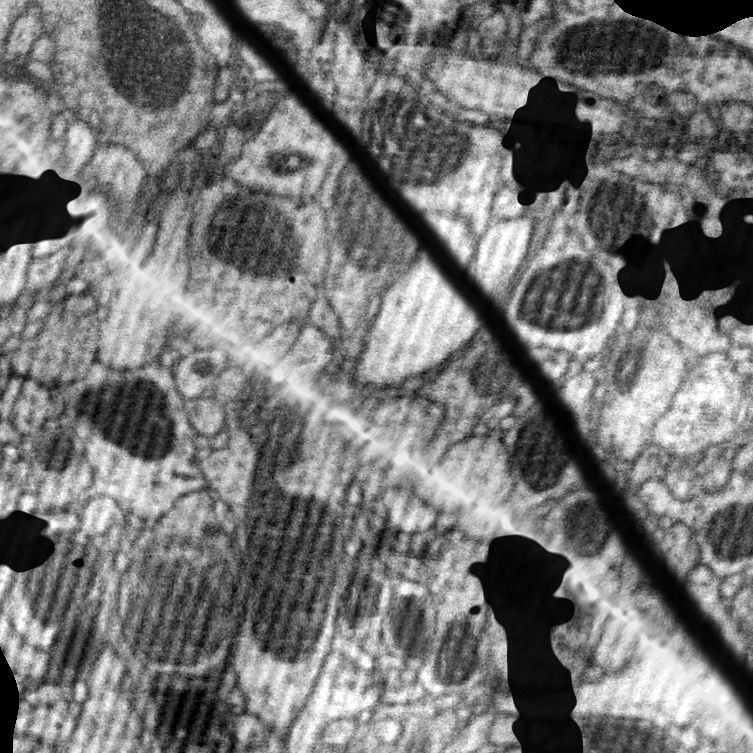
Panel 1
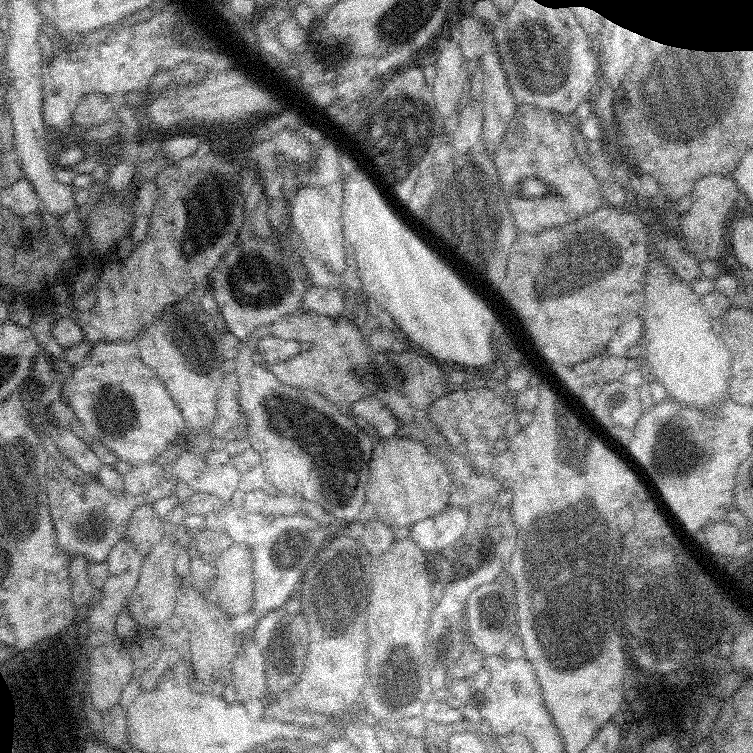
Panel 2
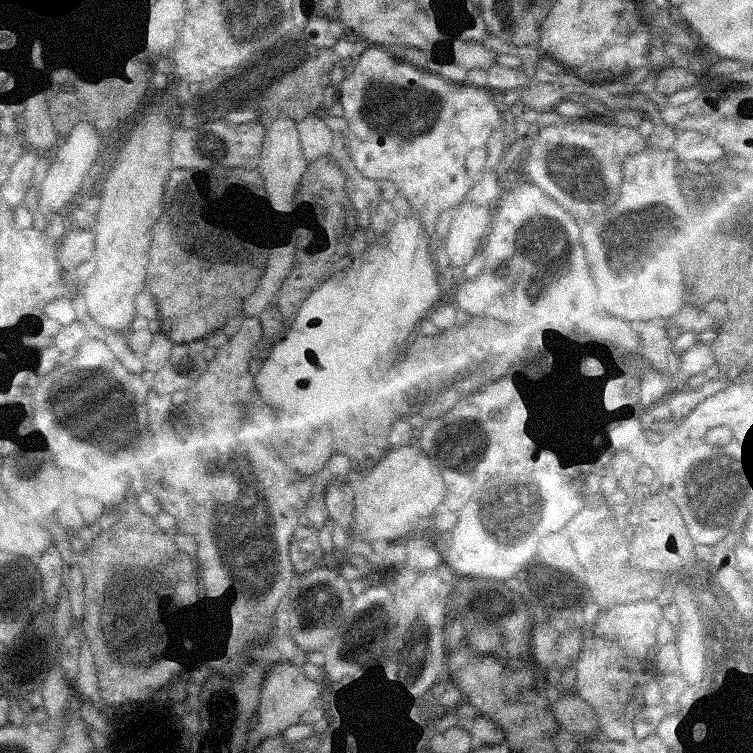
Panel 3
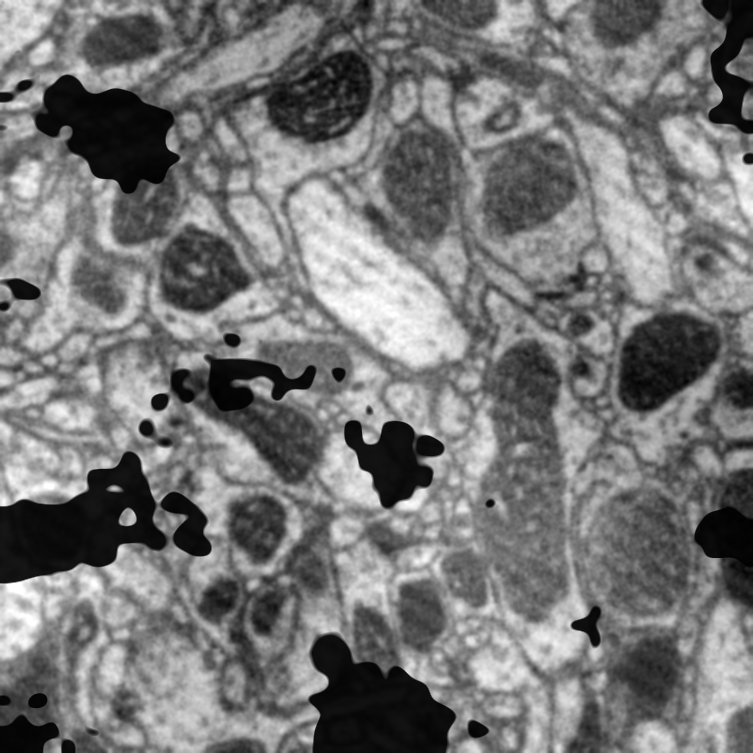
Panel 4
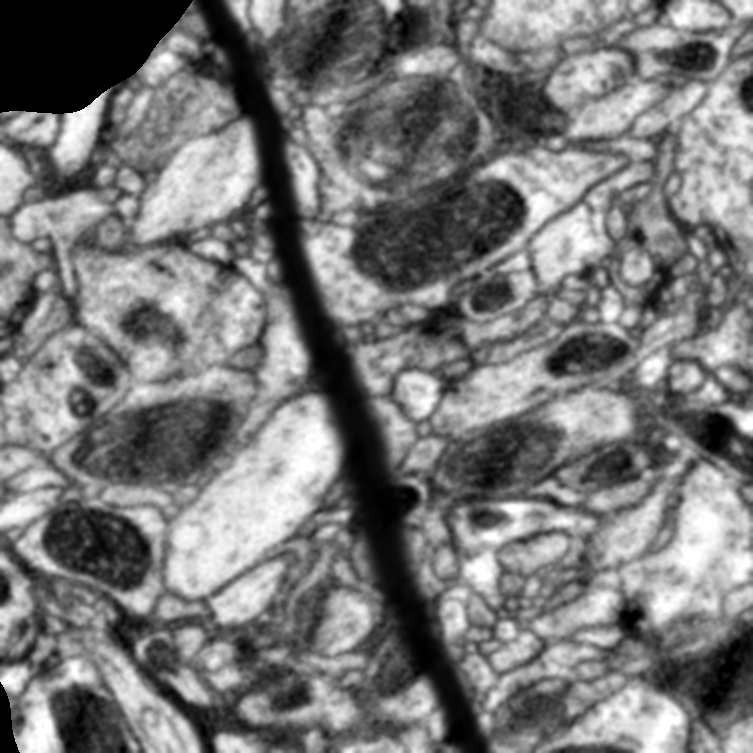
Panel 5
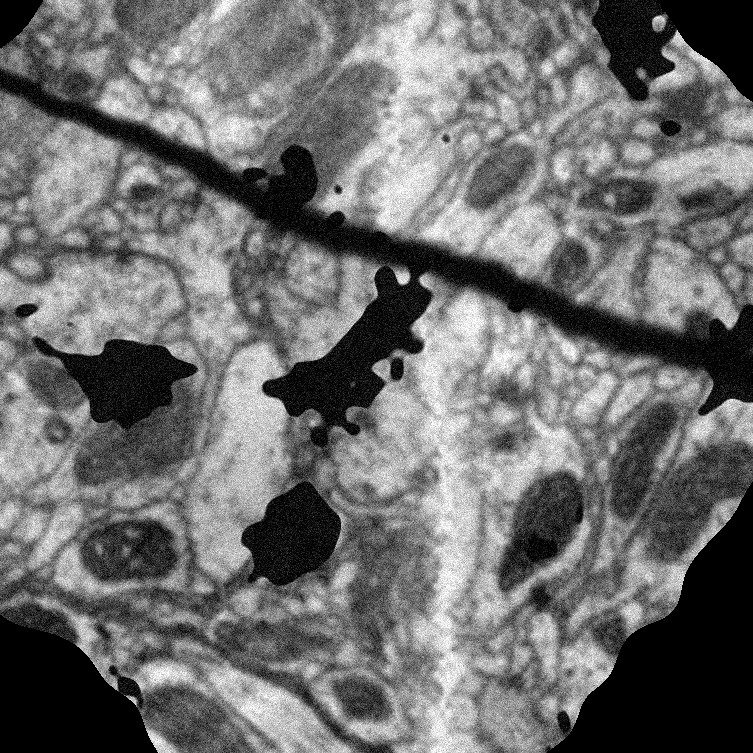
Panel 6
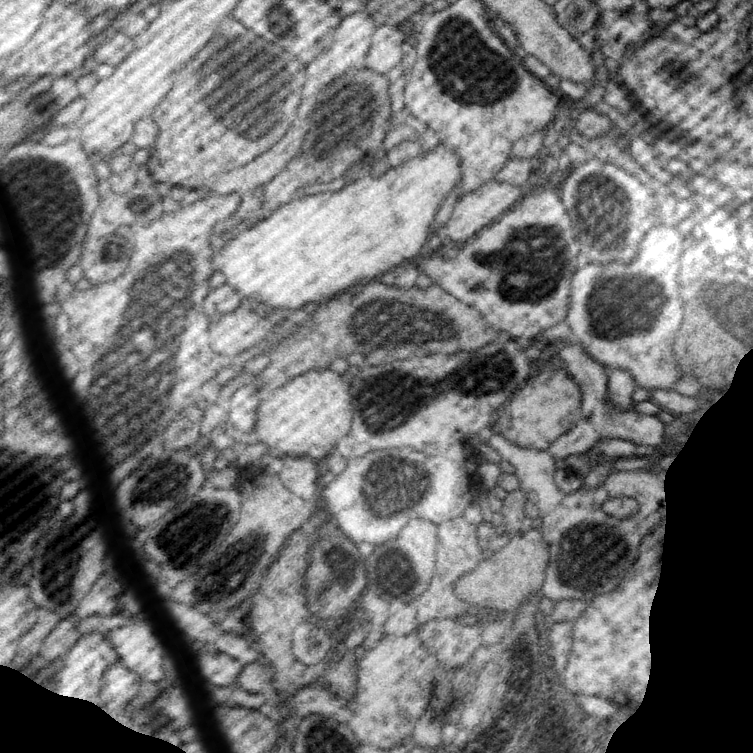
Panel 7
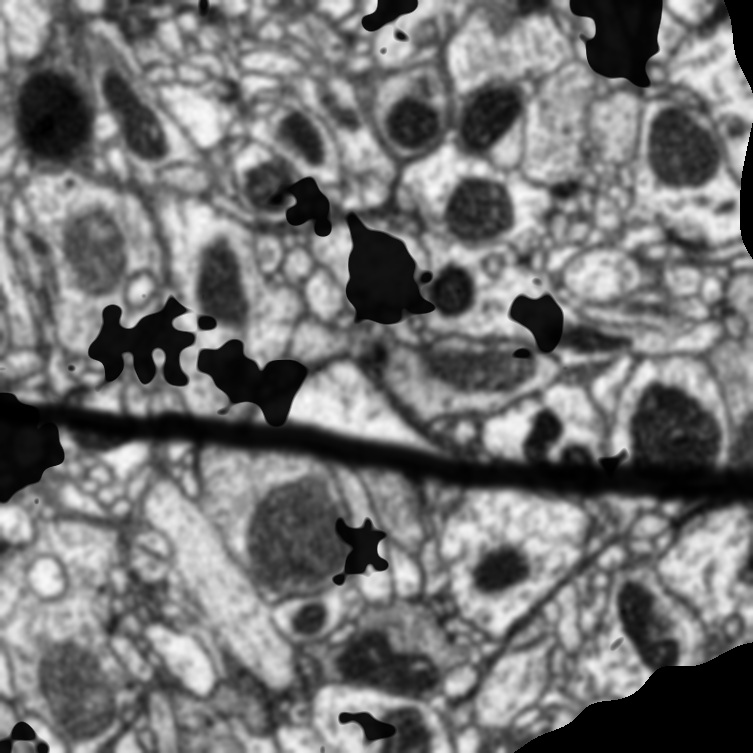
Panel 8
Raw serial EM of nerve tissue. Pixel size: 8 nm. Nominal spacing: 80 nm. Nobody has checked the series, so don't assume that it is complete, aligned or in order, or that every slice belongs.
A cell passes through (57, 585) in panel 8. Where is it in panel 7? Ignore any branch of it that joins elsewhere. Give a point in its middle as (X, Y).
(12, 22)

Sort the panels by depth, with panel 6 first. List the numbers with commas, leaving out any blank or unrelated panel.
6, 5, 2, 1, 4, 7, 3, 8

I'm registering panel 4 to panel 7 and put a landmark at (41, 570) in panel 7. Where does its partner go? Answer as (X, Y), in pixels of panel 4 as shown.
(601, 737)

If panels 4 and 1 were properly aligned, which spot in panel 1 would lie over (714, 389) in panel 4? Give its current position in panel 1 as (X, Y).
(82, 449)

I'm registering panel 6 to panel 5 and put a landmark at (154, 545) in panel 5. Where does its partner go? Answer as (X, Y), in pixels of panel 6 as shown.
(177, 530)

